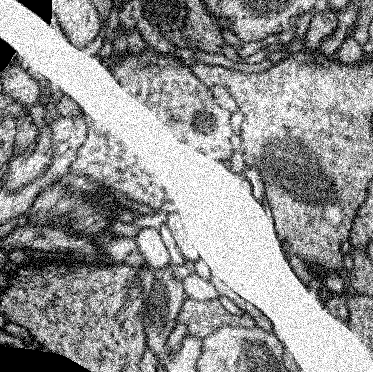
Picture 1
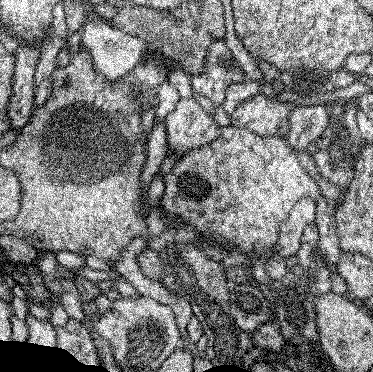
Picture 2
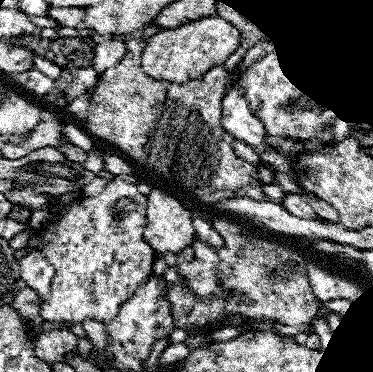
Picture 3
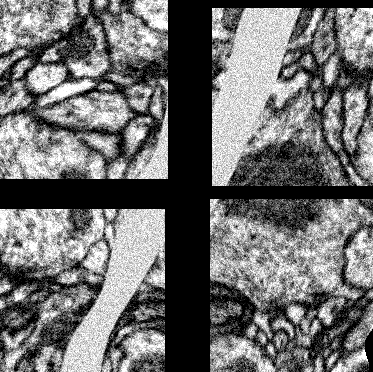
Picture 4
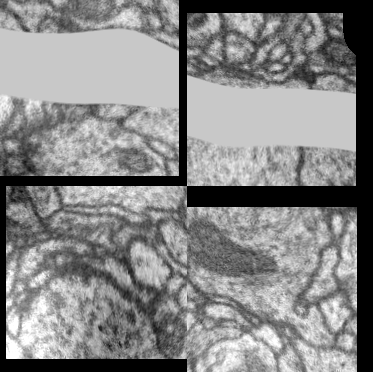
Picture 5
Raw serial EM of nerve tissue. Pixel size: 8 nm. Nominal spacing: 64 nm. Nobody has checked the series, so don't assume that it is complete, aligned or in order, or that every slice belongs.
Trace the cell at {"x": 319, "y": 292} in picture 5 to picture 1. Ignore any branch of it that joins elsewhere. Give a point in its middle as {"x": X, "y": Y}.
{"x": 367, "y": 224}

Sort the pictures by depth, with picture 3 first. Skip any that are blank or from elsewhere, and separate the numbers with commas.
3, 2, 4, 1, 5

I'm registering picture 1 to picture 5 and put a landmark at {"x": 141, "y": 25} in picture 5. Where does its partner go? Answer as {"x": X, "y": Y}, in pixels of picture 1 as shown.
{"x": 206, "y": 50}

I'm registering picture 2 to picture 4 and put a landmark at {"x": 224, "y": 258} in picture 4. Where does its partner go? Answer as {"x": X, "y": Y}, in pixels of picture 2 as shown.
{"x": 130, "y": 218}

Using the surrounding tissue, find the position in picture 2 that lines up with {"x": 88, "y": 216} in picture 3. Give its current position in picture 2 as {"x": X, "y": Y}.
{"x": 217, "y": 215}

